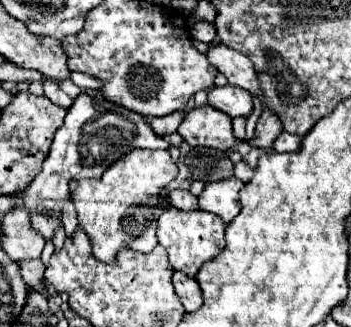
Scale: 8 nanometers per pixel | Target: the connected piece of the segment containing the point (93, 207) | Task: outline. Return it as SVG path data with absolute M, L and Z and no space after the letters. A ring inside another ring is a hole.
M135 149L123 159L115 161L101 179L71 181L73 203L79 215L79 227L85 231L93 245L95 259L103 263L115 261L119 249L133 249L151 253L157 245L157 195L165 185L177 177L179 169L167 151Z

